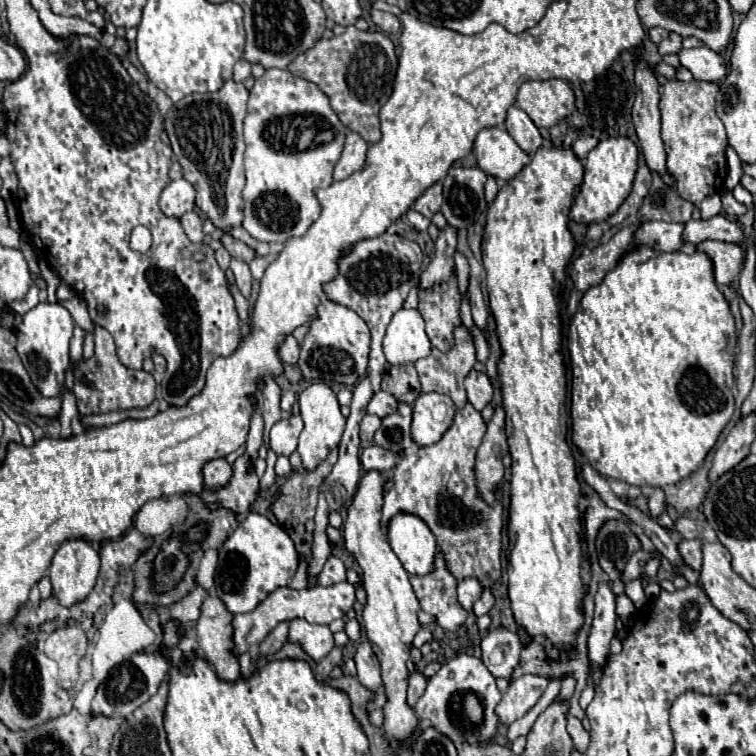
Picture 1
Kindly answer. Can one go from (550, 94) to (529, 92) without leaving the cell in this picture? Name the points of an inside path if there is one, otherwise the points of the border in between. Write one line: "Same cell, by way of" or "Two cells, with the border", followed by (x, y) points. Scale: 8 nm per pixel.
Same cell, by way of (540, 92)

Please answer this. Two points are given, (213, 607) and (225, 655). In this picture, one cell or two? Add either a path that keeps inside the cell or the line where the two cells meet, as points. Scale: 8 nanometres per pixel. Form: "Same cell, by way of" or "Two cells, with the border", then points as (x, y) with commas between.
Same cell, by way of (222, 620)

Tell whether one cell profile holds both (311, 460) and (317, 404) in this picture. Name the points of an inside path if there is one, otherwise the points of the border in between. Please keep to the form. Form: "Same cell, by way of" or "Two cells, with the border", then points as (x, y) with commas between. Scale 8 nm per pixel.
Same cell, by way of (311, 432)

